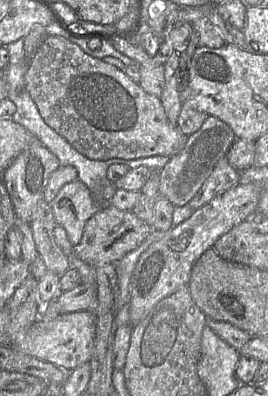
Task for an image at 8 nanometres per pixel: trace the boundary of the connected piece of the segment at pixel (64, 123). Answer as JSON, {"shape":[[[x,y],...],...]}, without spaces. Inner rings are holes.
{"shape":[[[48,35],[30,60],[25,85],[44,121],[64,137],[80,154],[91,160],[172,157],[185,146],[187,137],[167,118],[160,98],[145,92],[122,70],[92,57],[70,40]]]}

